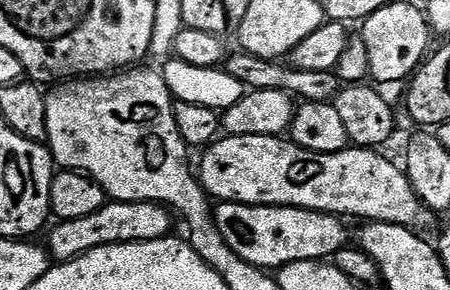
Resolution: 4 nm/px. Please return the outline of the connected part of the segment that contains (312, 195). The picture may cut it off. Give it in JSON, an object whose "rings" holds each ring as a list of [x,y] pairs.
{"rings":[[[226,135],[215,140],[203,153],[206,154],[202,157],[202,166],[197,166],[196,176],[207,194],[219,202],[287,205],[297,209],[311,209],[317,213],[333,213],[343,219],[363,217],[361,220],[366,223],[383,221],[389,225],[407,227],[417,226],[417,221],[428,213],[410,181],[407,170],[401,164],[393,165],[378,149],[347,147],[335,153],[317,153],[300,147],[293,139],[282,135]]]}

